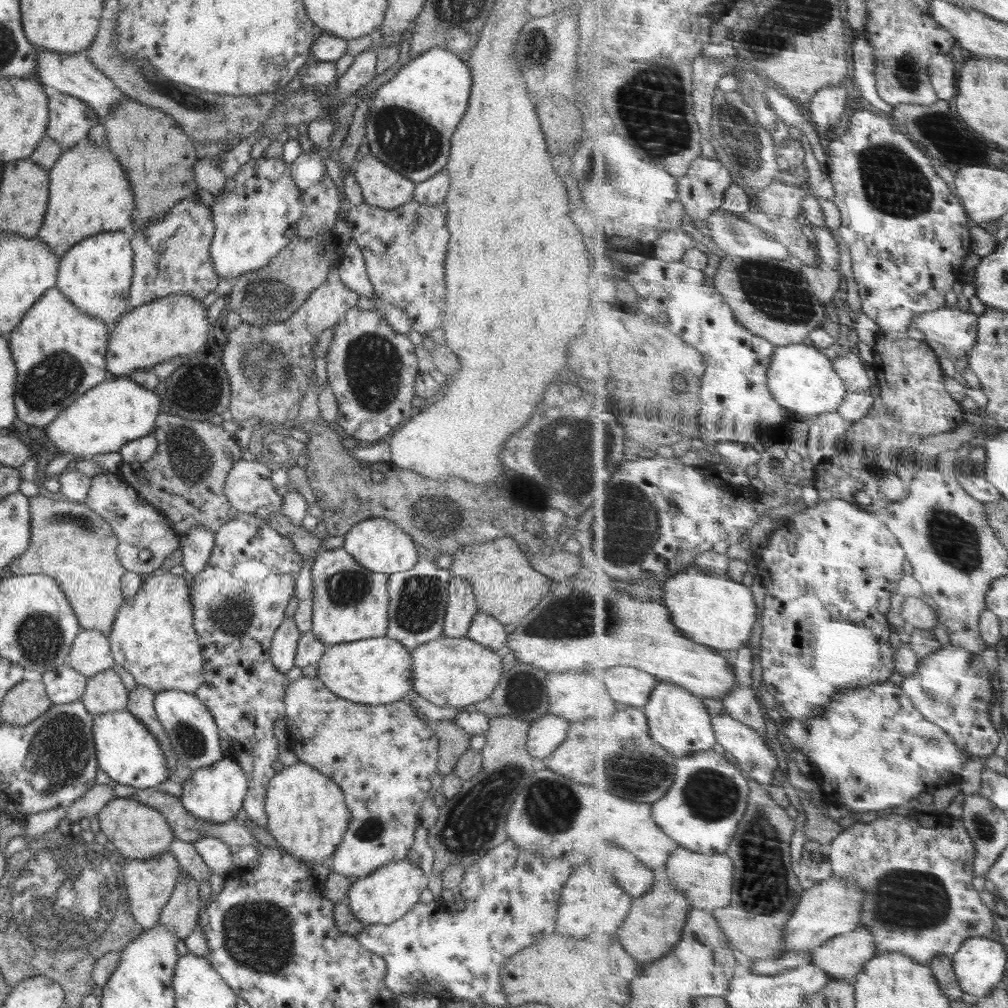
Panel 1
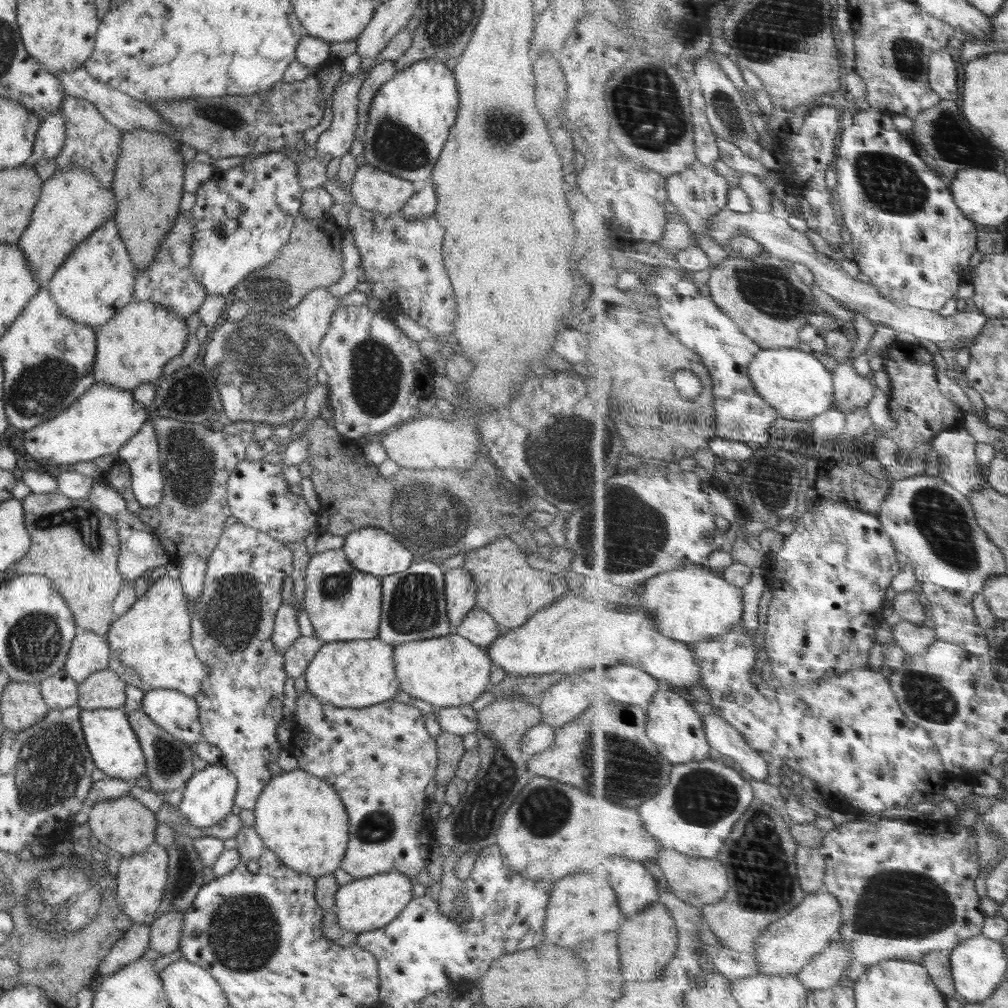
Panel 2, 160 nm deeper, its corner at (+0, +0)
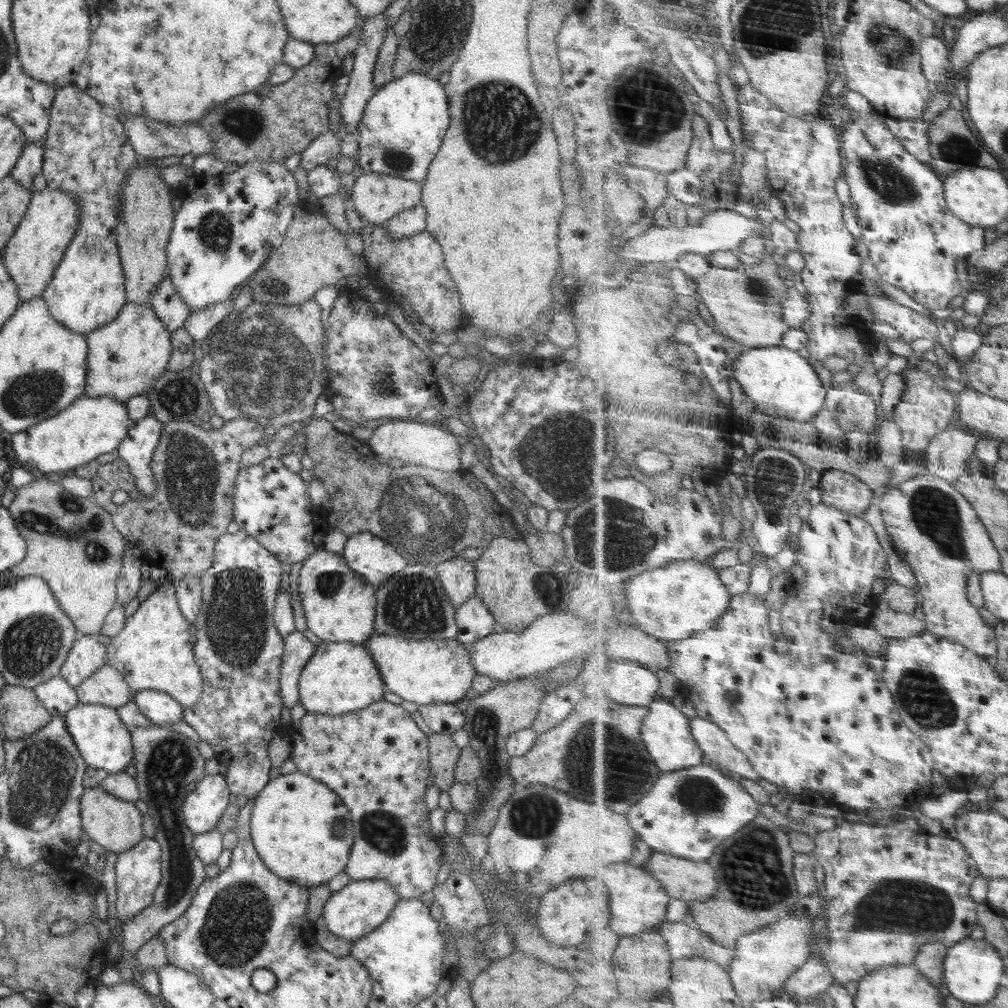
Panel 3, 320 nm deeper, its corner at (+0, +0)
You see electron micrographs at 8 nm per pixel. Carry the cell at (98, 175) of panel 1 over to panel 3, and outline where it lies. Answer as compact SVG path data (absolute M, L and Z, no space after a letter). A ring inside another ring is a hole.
M46 188L32 193L22 220L2 250L4 267L16 283L22 301L42 296L64 258L65 248L72 240L79 221L79 204L68 192Z

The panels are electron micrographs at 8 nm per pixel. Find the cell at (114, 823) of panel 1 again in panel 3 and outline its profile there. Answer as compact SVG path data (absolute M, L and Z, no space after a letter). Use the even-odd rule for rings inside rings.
M89 787L83 791L80 801L81 823L83 831L96 842L103 853L121 853L131 849L145 835L142 833L142 806L120 800L104 789Z

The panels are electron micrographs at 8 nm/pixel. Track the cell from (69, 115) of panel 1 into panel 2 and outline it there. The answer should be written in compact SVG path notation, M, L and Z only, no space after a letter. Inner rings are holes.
M59 107L46 119L41 120L32 147L32 154L25 164L34 167L44 158L55 157L64 146L66 132L68 132L68 125L66 125L66 119Z

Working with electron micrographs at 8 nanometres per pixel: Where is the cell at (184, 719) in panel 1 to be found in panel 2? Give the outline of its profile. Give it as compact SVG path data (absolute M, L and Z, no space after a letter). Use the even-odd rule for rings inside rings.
M149 690L144 693L141 709L152 722L185 742L193 753L203 740L198 703L193 697L177 690Z

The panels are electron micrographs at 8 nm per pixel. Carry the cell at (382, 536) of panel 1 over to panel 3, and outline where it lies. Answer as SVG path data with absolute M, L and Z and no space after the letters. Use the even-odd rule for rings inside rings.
M368 532L348 537L342 555L350 570L357 572L375 588L407 565L405 557L394 547Z

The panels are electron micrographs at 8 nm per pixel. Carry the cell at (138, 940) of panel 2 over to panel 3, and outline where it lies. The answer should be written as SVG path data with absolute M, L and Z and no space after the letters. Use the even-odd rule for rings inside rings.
M153 724L134 728L131 739L134 750L131 763L137 772L135 780L140 793L139 804L150 814L156 826L155 839L161 848L162 875L162 880L154 891L152 904L122 926L122 948L135 955L140 946L144 946L164 925L174 922L185 913L196 890L206 880L205 864L192 846L195 835L184 824L182 808L191 787L205 775L206 759L200 754L196 741L169 727Z

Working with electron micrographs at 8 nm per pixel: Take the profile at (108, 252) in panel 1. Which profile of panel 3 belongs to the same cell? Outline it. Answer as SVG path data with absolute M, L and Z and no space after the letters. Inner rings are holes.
M66 85L56 89L51 106L50 127L44 137L44 158L41 168L47 187L68 192L79 204L79 221L64 258L54 271L52 280L42 293L48 312L68 330L87 335L89 332L107 325L116 318L118 311L127 303L125 278L117 247L117 226L119 200L125 178L129 170L137 166L137 153L131 147L125 128L117 117L95 98L80 90L76 85Z

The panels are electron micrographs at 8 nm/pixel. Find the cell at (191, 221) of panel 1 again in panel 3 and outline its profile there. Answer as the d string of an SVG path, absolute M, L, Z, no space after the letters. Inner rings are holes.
M169 273L164 280L159 282L159 287L151 296L149 306L153 308L155 315L160 318L166 330L170 333L183 326L185 320L192 313L189 306L175 291Z

